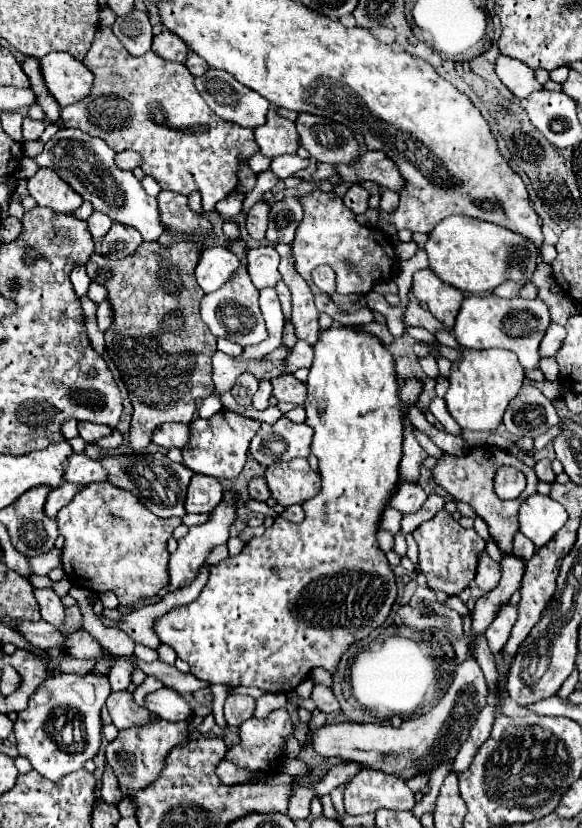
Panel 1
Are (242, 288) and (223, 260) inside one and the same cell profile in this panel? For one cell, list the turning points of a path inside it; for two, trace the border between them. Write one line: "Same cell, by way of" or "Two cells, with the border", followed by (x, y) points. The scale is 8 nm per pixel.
Two cells, with the border (206, 293), (220, 290), (241, 267), (240, 258), (230, 251), (229, 246)

